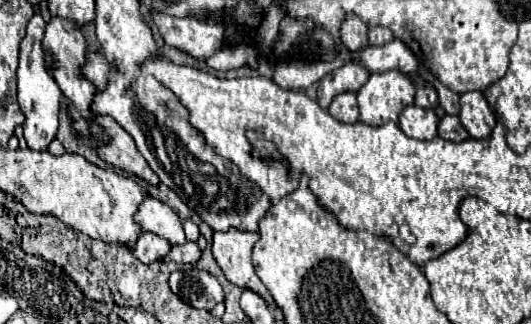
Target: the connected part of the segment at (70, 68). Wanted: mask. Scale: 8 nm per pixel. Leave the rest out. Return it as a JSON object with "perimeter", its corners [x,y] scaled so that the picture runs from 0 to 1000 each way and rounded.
{"perimeter":[[[111,49],[96,56],[92,74],[89,74],[89,86],[85,86],[81,148],[92,154],[92,160],[100,167],[100,179],[104,179],[104,216],[100,216],[96,228],[100,228],[104,253],[111,259],[115,284],[137,315],[137,333],[149,340],[153,358],[171,364],[168,327],[171,327],[171,309],[175,309],[175,296],[179,296],[179,278],[175,278],[175,259],[171,259],[171,253],[164,253],[164,247],[156,247],[156,241],[149,235],[149,210],[153,210],[153,198],[160,191],[160,148],[164,148],[164,142],[160,142],[160,117],[156,117],[153,86],[145,80],[145,68],[126,62],[126,56],[111,56]]]}

